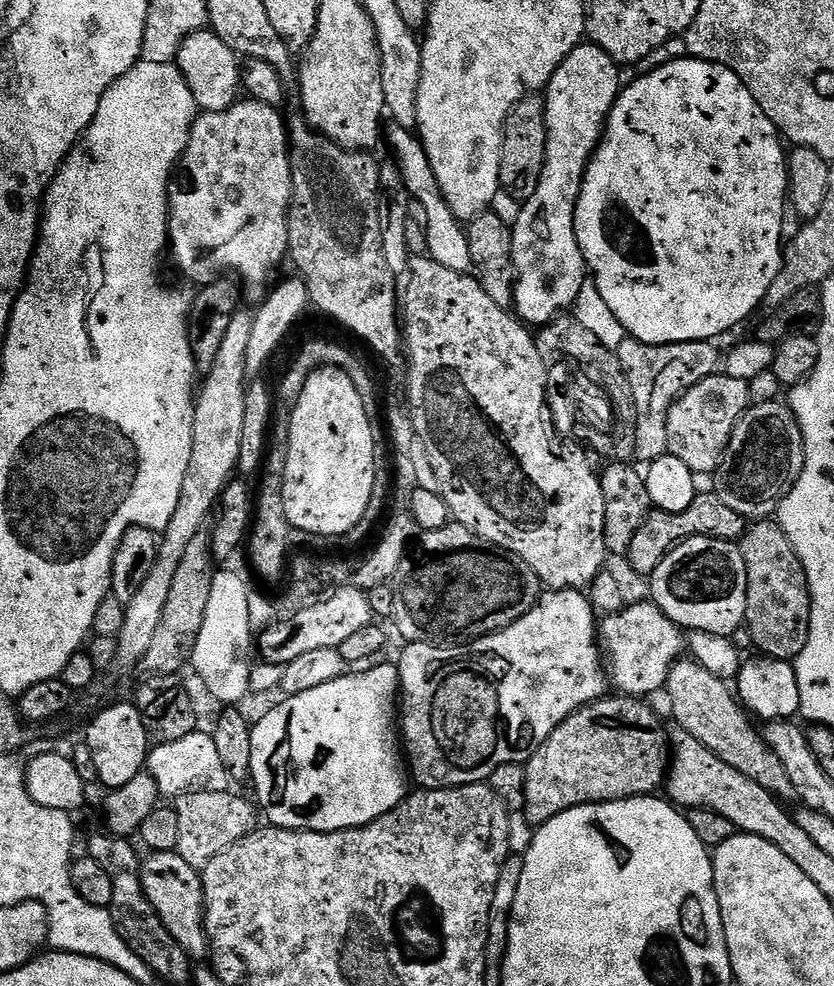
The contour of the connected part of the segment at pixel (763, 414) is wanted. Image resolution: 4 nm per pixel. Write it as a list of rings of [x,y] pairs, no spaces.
[[[779,399],[752,404],[736,424],[732,442],[714,476],[714,491],[726,506],[755,522],[771,517],[779,509],[803,469],[804,435],[791,408]]]

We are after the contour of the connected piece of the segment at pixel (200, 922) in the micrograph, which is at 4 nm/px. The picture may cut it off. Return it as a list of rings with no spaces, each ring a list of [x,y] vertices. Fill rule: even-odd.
[[[153,852],[143,857],[140,877],[150,906],[162,918],[162,926],[174,934],[178,946],[189,958],[207,961],[210,945],[204,929],[204,881],[198,869],[176,852]]]

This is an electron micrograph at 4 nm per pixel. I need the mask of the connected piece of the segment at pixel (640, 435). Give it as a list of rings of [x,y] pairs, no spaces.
[[[627,338],[619,349],[615,351],[616,357],[622,362],[622,370],[630,382],[630,390],[634,394],[634,406],[636,407],[636,442],[634,451],[644,459],[651,462],[668,452],[668,435],[666,434],[666,422],[672,409],[672,403],[688,388],[698,386],[708,376],[717,375],[722,364],[722,352],[716,349],[715,343],[707,340],[695,340],[694,342],[682,342],[681,344],[647,344],[641,340]]]

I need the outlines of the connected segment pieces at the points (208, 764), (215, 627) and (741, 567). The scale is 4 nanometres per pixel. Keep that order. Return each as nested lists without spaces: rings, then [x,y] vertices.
[[[203,730],[186,734],[186,738],[178,738],[178,742],[156,744],[149,751],[146,772],[154,778],[164,798],[175,798],[187,792],[227,792],[234,784],[218,755],[218,746],[214,746],[214,738]]]
[[[234,573],[224,576],[224,584],[217,583],[214,588],[212,607],[202,630],[198,634],[196,649],[190,661],[191,671],[200,675],[204,688],[220,703],[220,706],[236,706],[244,695],[249,695],[251,667],[249,662],[240,660],[240,655],[254,640],[252,624],[248,621],[248,588],[244,580]]]
[[[695,536],[682,541],[662,558],[658,570],[652,572],[650,583],[651,603],[660,608],[663,619],[673,620],[677,629],[730,638],[739,628],[745,627],[746,562],[742,562],[739,547],[731,540]]]

